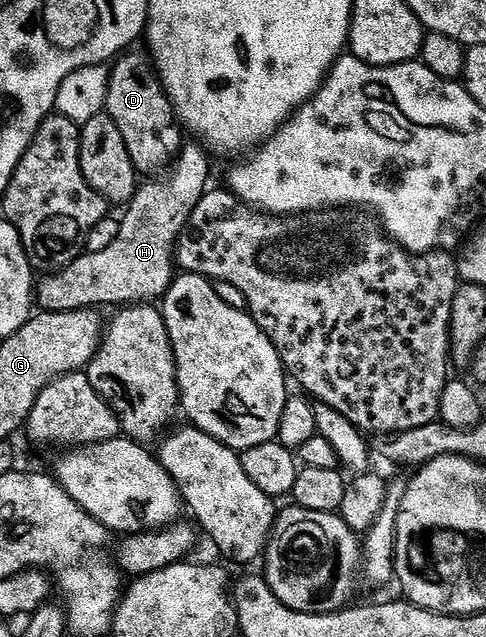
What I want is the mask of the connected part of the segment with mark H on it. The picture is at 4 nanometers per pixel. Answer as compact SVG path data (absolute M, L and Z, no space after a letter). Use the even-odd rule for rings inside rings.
M198 145L195 146L184 148L183 155L176 160L171 175L164 182L147 182L144 186L142 183L136 189L134 198L126 207L127 215L122 216L119 223L117 238L107 248L97 252L84 253L84 258L72 257L66 263L68 266L64 270L49 275L40 284L39 302L44 311L86 310L100 308L99 306L116 305L115 307L118 307L120 304L143 304L166 294L168 286L173 281L173 273L171 274L173 246L171 250L171 241L174 240L175 233L179 230L179 221L182 220L183 214L190 215L194 211L197 203L209 190L209 185L207 186L208 155Z

